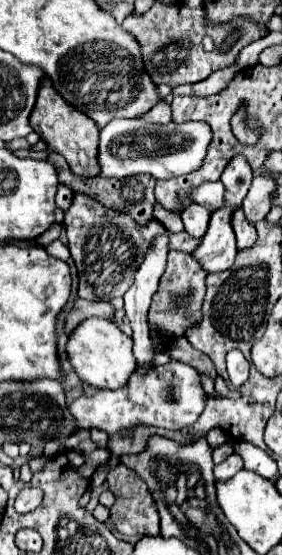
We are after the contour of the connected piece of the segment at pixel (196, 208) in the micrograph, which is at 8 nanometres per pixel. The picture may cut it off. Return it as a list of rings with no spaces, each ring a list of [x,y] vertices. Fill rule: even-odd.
[[[189,205],[183,213],[181,213],[181,219],[185,223],[185,231],[193,237],[203,237],[205,231],[207,231],[207,225],[209,225],[209,211],[201,205]]]

